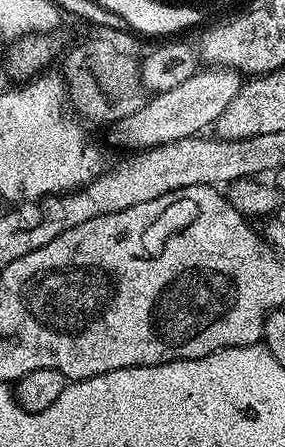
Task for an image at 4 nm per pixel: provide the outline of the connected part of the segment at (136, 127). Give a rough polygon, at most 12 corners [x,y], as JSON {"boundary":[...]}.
{"boundary":[[227,66],[198,69],[112,123],[140,152],[200,135],[241,91]]}

